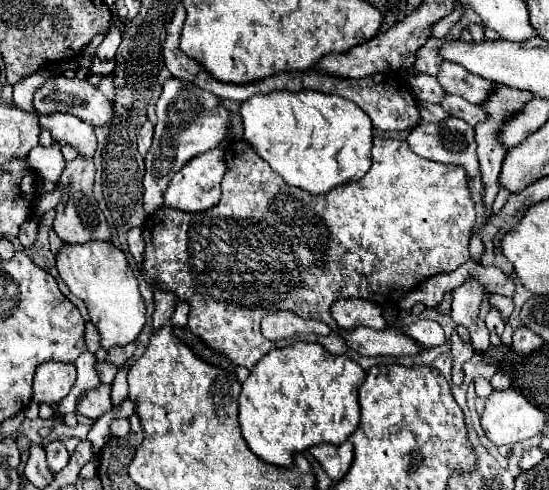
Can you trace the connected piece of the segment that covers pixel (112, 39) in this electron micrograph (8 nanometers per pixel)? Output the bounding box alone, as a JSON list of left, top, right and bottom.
[96,24,122,60]

